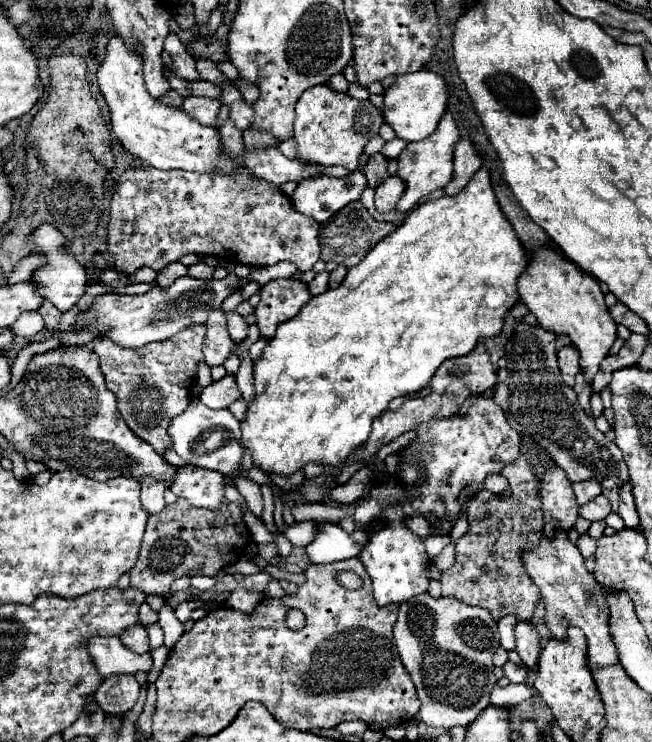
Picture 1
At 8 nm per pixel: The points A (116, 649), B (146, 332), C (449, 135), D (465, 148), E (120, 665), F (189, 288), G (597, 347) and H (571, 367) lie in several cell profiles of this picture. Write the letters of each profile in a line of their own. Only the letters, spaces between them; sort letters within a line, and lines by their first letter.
A E
B F
C
D
G
H

